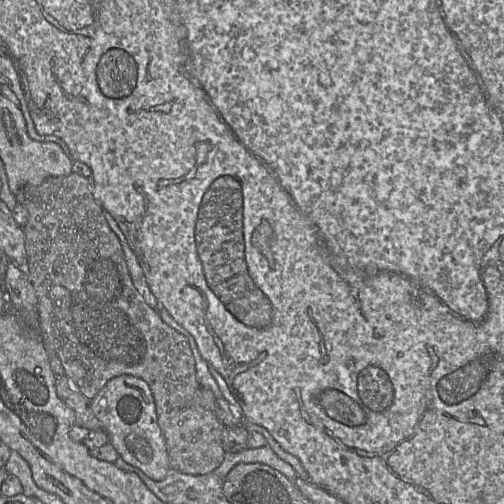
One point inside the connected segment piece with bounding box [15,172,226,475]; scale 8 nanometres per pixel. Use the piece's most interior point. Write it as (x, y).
(89, 313)

